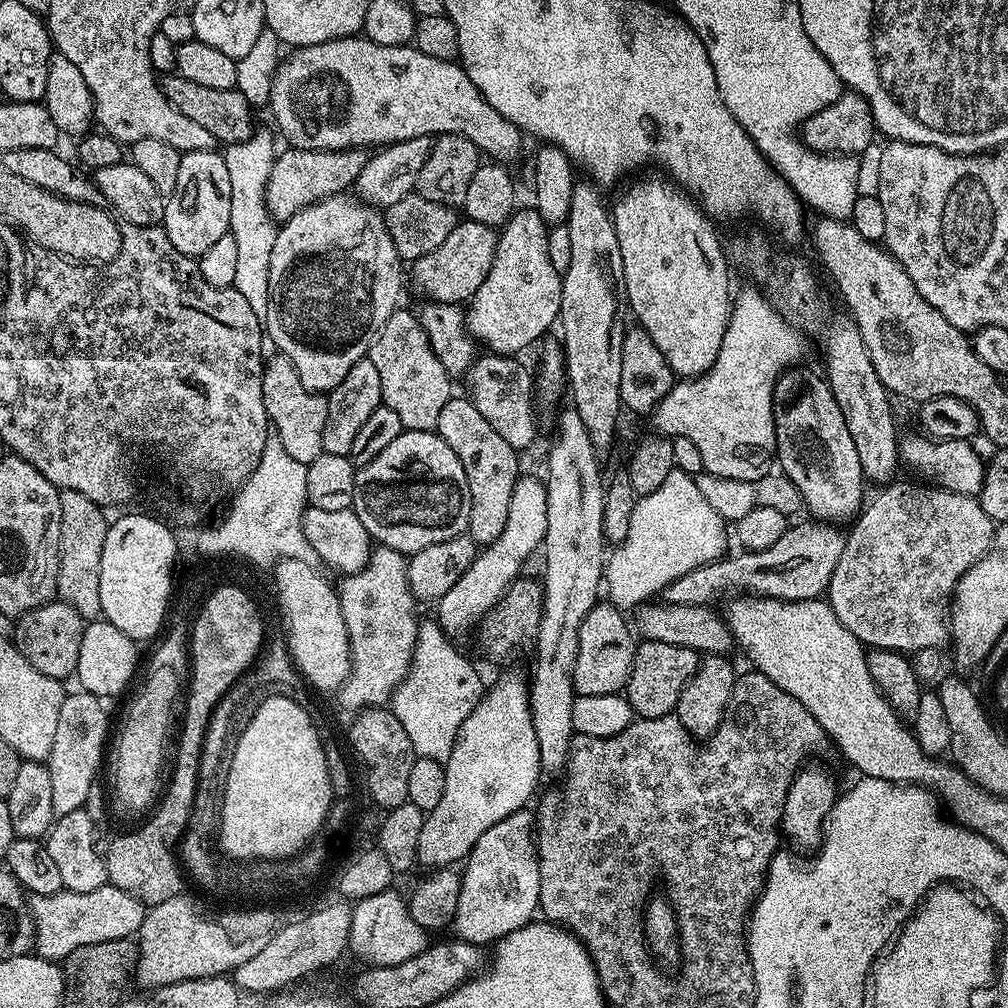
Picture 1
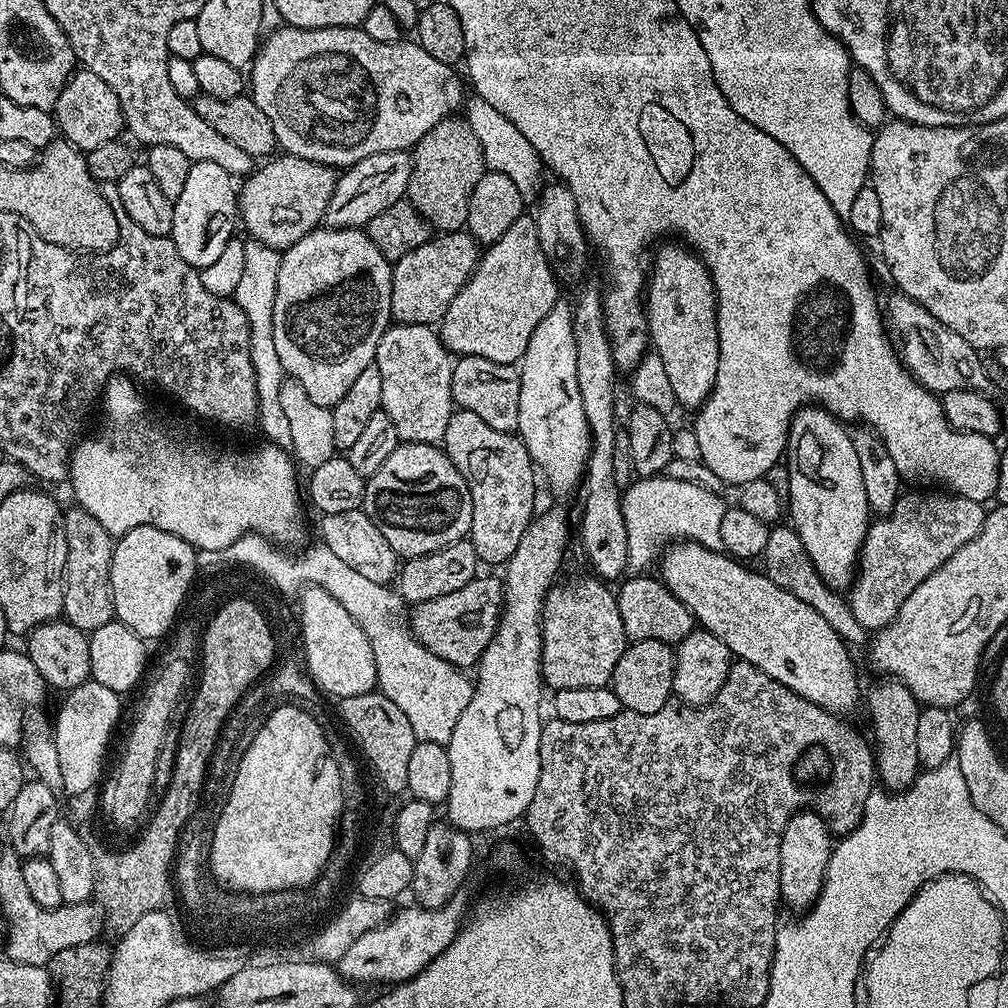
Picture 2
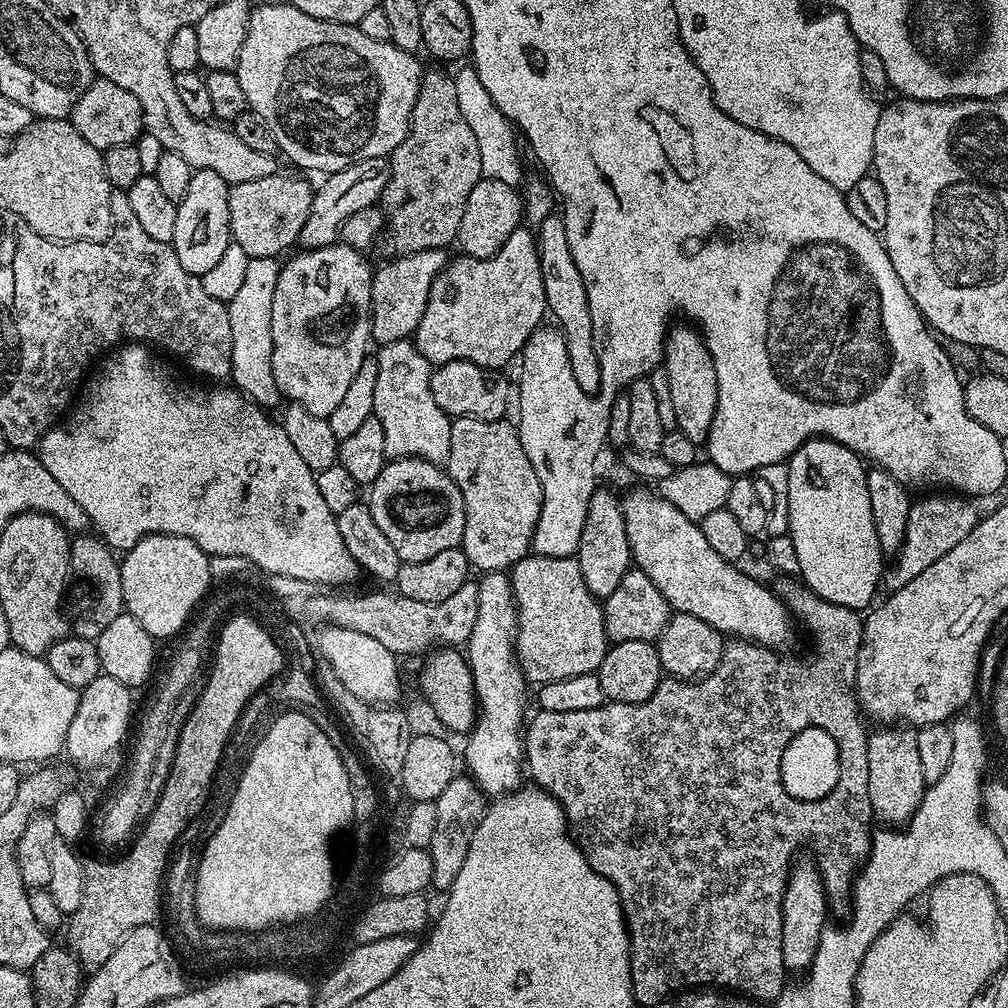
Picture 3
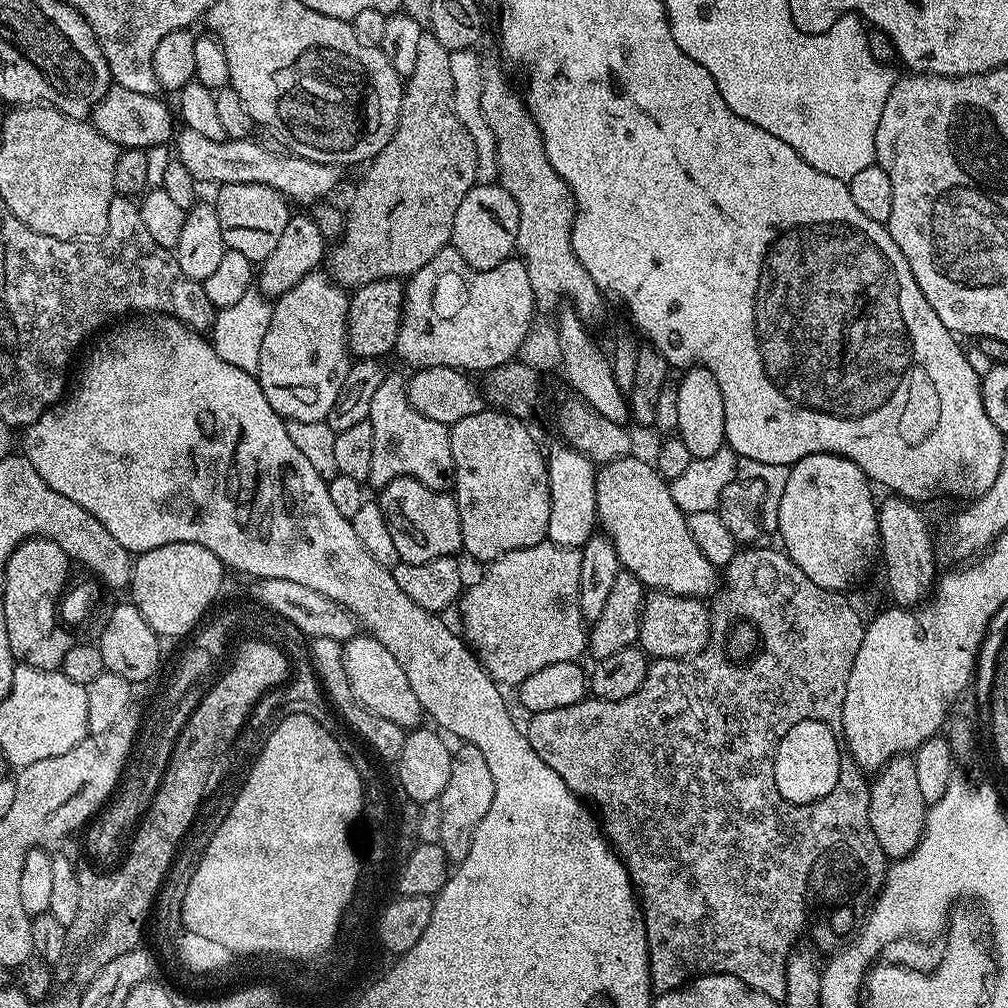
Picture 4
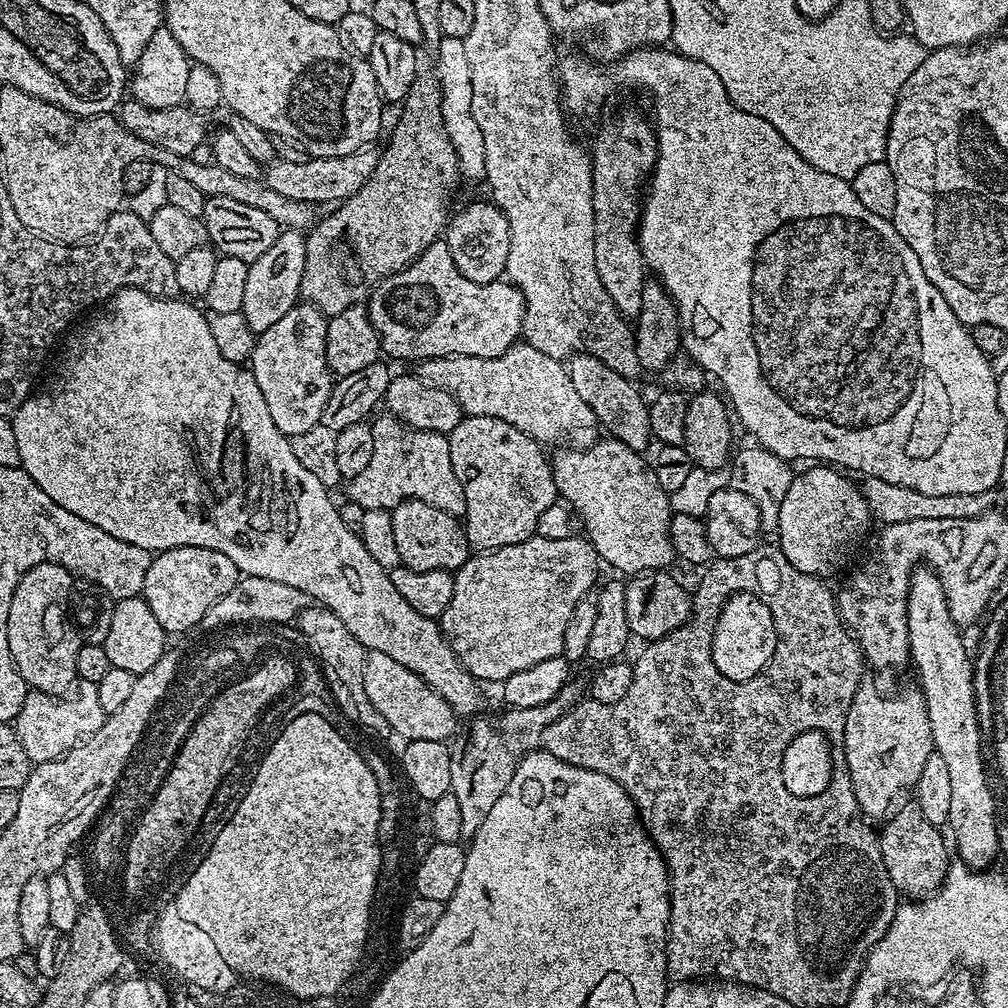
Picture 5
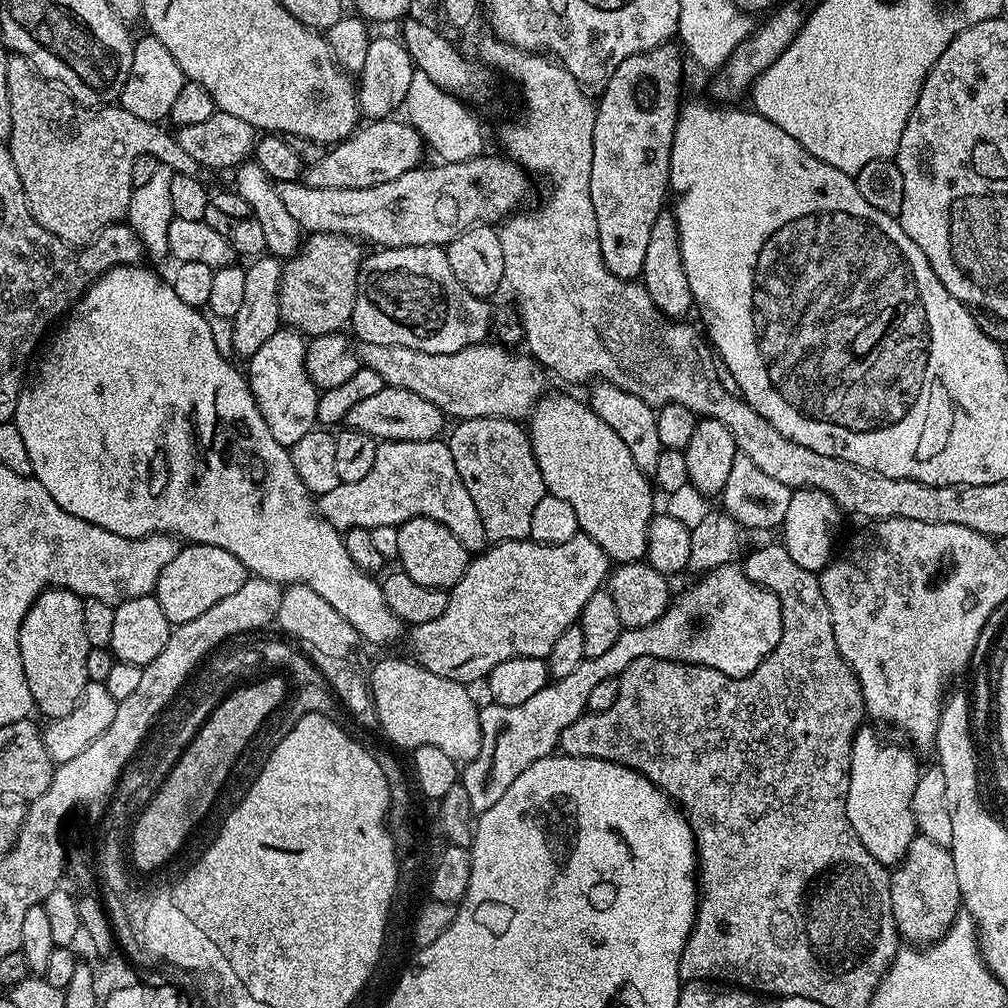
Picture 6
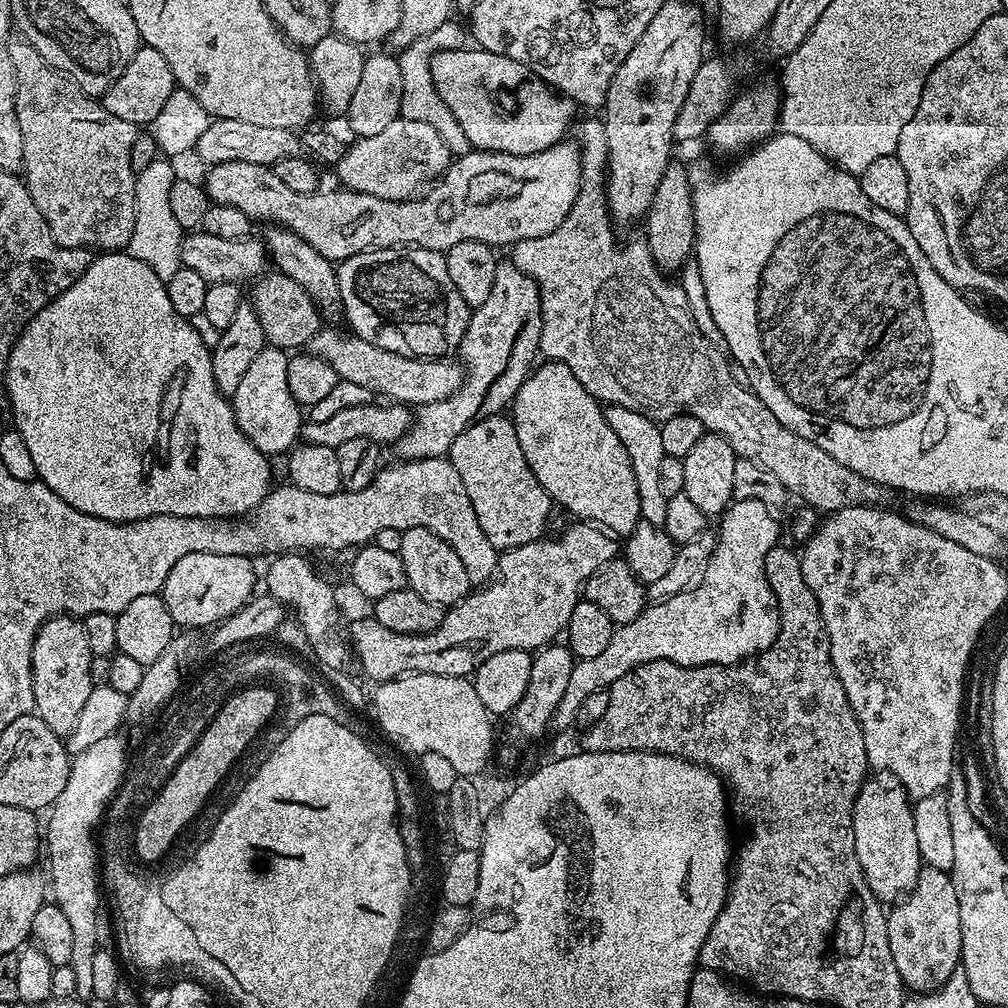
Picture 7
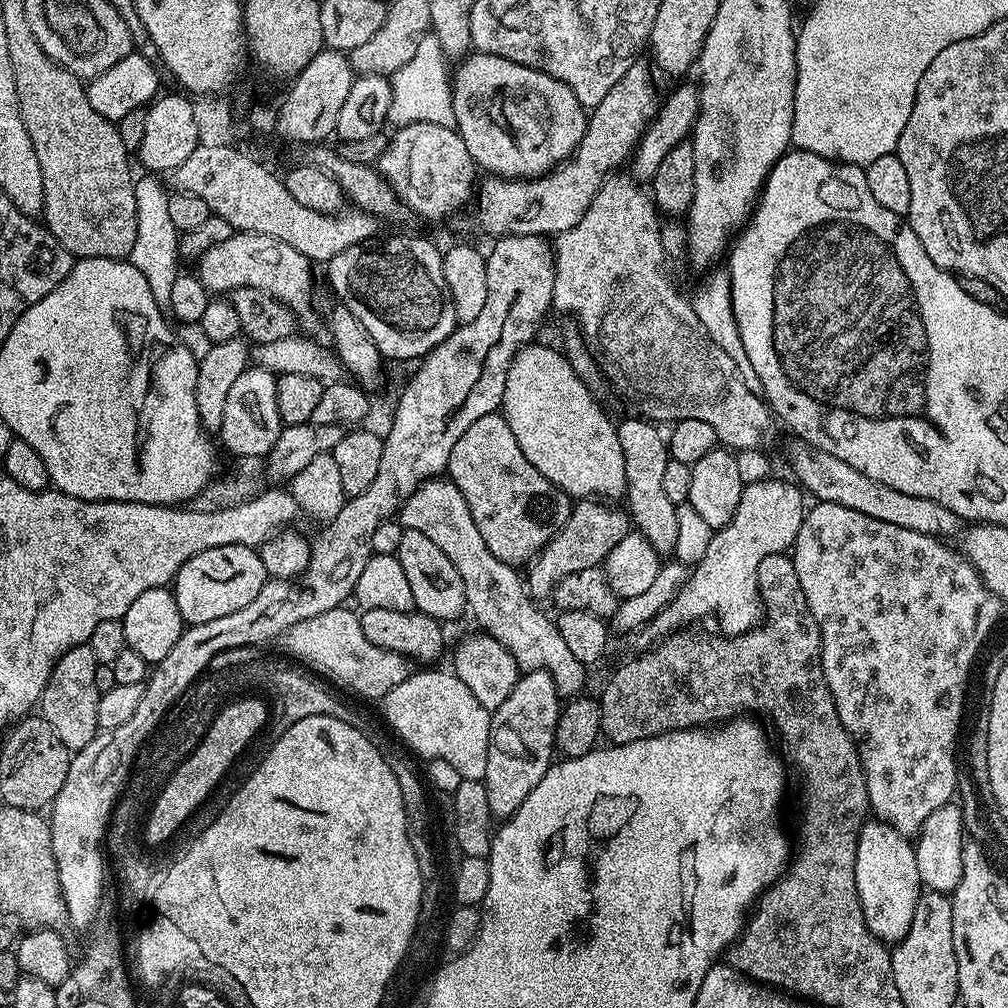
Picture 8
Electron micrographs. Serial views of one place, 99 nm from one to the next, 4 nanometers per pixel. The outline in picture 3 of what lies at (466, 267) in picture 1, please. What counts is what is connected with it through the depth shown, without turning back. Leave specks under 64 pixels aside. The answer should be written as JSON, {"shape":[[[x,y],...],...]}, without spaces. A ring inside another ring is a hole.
{"shape":[[[443,248],[400,254],[392,258],[396,260],[373,271],[372,339],[377,345],[406,340],[415,333],[418,322],[422,322],[422,314],[426,314],[428,301],[432,299],[432,288],[450,263],[448,254]]]}

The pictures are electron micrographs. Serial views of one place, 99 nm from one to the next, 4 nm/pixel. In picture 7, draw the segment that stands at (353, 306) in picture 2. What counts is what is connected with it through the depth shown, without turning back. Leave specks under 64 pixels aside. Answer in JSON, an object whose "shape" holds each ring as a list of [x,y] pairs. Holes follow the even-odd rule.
{"shape":[[[266,346],[250,367],[230,397],[230,403],[236,410],[236,424],[257,444],[260,451],[269,457],[287,453],[301,439],[302,419],[300,412],[302,406],[290,394],[289,380],[287,380],[287,366],[290,359],[289,353],[282,348]]]}

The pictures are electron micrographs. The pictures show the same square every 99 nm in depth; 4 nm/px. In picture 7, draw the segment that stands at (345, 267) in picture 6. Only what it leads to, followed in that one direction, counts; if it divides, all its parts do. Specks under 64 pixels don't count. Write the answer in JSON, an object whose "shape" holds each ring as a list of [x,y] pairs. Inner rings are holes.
{"shape":[[[279,270],[270,272],[261,275],[251,285],[253,288],[250,303],[252,309],[258,314],[258,322],[262,322],[264,339],[273,348],[303,349],[310,344],[315,335],[321,332],[320,309],[316,307],[315,302],[310,298],[310,294],[306,294],[306,290],[302,286],[298,286],[298,282],[294,282],[292,276],[285,276]]]}

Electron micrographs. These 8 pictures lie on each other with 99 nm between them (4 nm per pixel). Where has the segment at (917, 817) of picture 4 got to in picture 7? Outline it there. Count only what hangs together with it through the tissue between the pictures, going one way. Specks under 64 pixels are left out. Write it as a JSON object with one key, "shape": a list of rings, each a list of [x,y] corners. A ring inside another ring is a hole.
{"shape":[[[921,867],[911,892],[888,912],[890,955],[905,989],[916,994],[938,992],[961,967],[962,918],[958,914],[958,890],[951,875],[937,868]]]}

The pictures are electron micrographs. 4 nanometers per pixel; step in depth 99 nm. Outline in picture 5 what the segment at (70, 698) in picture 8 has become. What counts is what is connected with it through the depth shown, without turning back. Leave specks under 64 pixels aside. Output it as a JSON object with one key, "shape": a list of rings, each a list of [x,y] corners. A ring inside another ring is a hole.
{"shape":[[[39,564],[20,579],[14,590],[14,598],[10,598],[10,618],[6,626],[6,634],[16,669],[28,683],[29,689],[45,692],[51,696],[64,696],[71,689],[68,687],[71,684],[73,687],[77,683],[76,655],[82,643],[82,636],[77,625],[70,619],[70,612],[68,616],[68,595],[72,592],[72,583],[74,583],[72,573],[62,565]]]}

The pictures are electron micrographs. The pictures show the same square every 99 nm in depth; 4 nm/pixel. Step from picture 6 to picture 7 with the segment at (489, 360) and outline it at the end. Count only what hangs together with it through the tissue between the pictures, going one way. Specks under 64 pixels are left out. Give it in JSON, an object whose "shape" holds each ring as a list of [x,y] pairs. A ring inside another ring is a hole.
{"shape":[[[328,328],[321,329],[321,332],[311,339],[308,350],[312,355],[329,362],[342,380],[357,383],[358,386],[370,390],[374,396],[387,398],[398,404],[419,406],[450,398],[462,386],[465,369],[455,359],[452,361],[452,358],[421,358],[394,354],[358,338],[353,333],[345,333]]]}

